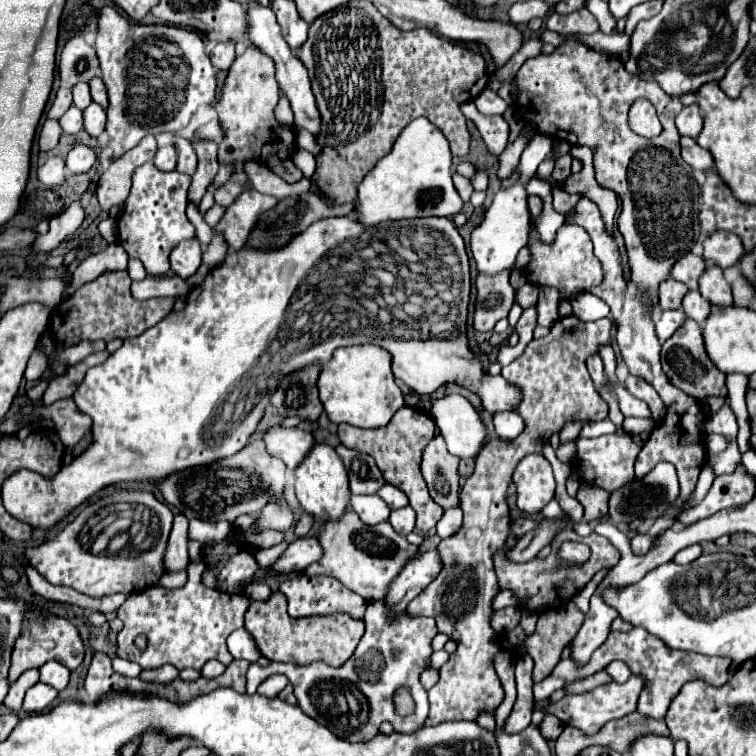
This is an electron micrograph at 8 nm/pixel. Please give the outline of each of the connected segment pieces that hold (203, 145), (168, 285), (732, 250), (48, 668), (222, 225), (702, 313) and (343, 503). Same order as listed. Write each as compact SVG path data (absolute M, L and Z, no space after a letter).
M194 137L192 145L194 145L194 151L198 155L198 171L192 177L188 199L198 205L202 195L206 193L210 181L218 173L218 161L216 161L216 143L214 141L204 141L204 139Z
M172 273L162 277L148 275L144 281L132 283L132 295L138 301L152 299L152 297L186 297L188 291L190 291L190 285L182 277Z
M716 231L704 241L704 259L716 263L722 269L738 265L738 259L744 255L742 241L738 241L738 235Z
M48 661L40 667L40 681L54 687L56 691L62 691L70 681L70 669L66 669L58 661Z
M244 191L228 209L222 221L216 227L216 233L222 233L226 237L228 247L242 249L252 227L256 225L260 213L272 209L278 203L278 199L270 195L260 195L254 191Z
M688 291L684 301L682 301L682 307L686 311L686 317L694 319L698 325L704 325L706 317L712 311L712 305L698 291Z
M314 443L314 447L308 451L306 459L296 467L296 497L306 513L314 517L328 519L340 519L340 515L348 507L348 475L344 469L342 459L338 459L338 453L326 445L326 443Z

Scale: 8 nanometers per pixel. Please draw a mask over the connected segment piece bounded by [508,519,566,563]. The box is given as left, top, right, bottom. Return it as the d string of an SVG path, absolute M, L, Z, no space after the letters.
M544 519L536 531L526 533L526 535L518 541L518 545L508 553L508 557L510 557L512 561L516 561L516 563L530 561L532 557L538 555L538 551L540 551L544 545L550 543L550 539L552 539L556 527L566 527L566 523L564 523L564 521L548 521L548 519Z

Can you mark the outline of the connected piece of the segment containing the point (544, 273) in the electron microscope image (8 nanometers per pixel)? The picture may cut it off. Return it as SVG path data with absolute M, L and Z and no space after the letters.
M562 225L558 229L556 241L552 245L542 243L536 229L532 227L532 235L530 235L528 245L532 249L532 261L526 267L526 275L528 275L528 283L532 283L532 285L564 289L572 297L572 295L576 295L576 291L590 289L590 287L598 285L598 283L602 283L602 279L604 279L602 263L594 255L594 249L592 249L592 239L590 239L588 231L582 229L582 227Z

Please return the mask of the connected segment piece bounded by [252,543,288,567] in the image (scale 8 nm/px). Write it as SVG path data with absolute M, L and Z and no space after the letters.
M280 543L280 545L268 547L268 549L252 549L252 555L254 555L254 559L256 559L256 563L258 563L260 567L268 567L270 563L274 563L274 561L282 555L282 551L284 551L286 547L288 547L286 543Z

